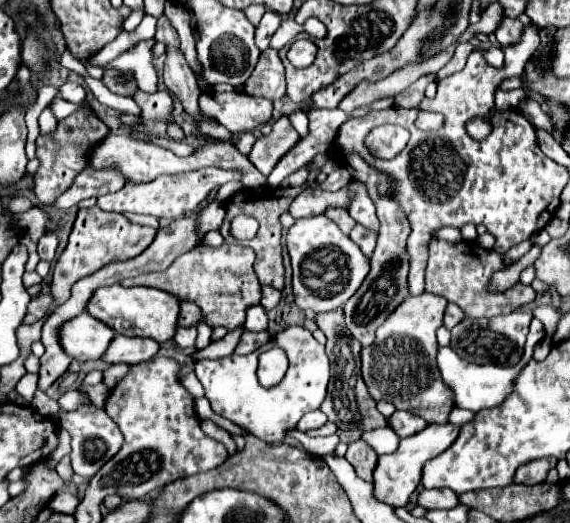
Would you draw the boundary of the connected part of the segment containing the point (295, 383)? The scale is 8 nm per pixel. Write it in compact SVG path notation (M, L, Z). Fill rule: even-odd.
M288 327L274 335L266 345L264 351L272 347L282 347L290 359L290 367L284 379L276 387L262 387L256 377L258 355L262 349L250 355L230 355L216 361L198 361L196 363L196 377L204 387L204 395L212 405L216 415L230 419L232 423L240 425L248 433L266 443L280 443L286 437L286 431L294 429L302 415L308 411L316 411L326 395L326 385L330 379L330 365L324 353L324 345L320 345L306 327Z

